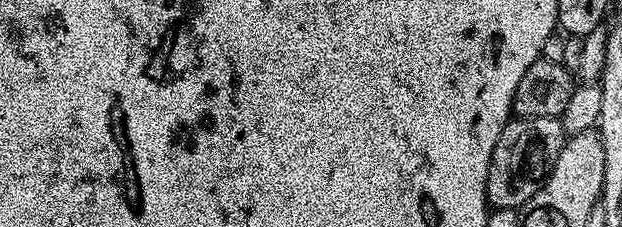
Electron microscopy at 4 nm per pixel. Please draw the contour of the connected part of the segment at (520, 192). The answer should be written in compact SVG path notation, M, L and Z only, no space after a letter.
M558 116L549 118L512 118L501 130L497 146L493 146L493 158L487 175L487 203L492 209L522 209L537 194L544 180L561 154L565 133L563 121Z

